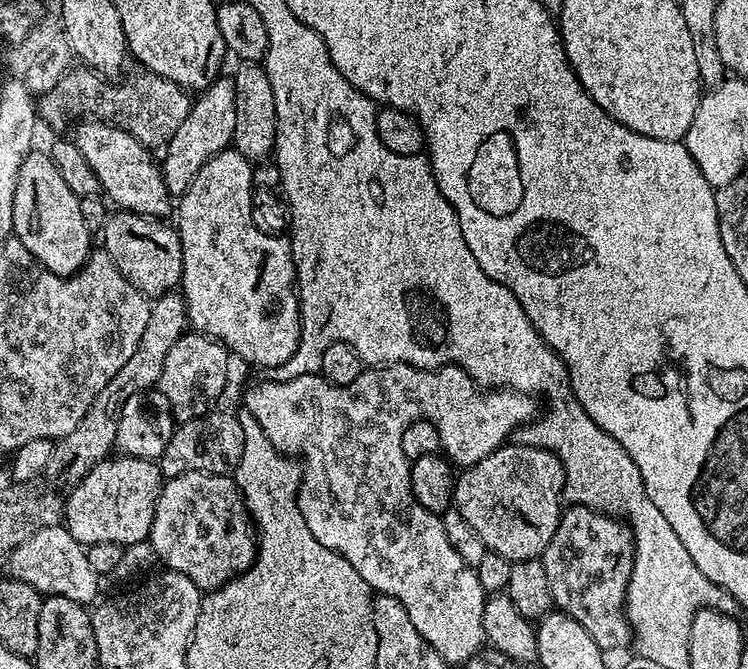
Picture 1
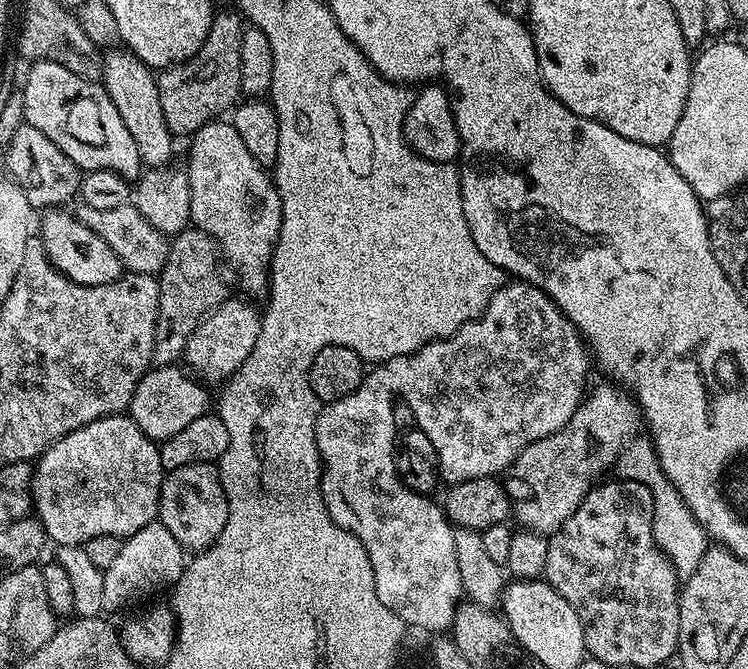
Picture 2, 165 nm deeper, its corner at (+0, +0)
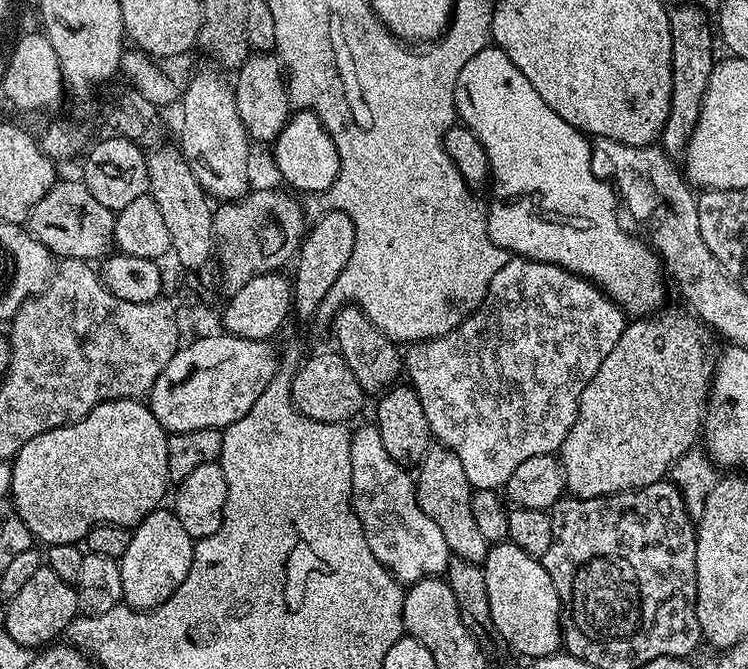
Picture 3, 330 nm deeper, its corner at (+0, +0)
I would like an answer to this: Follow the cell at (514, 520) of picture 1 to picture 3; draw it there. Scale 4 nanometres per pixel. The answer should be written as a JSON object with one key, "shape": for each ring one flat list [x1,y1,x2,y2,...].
{"shape":[[664,311,625,323,622,338,618,338,614,350,610,350,602,366,598,366,598,374,594,374,594,378,586,382,586,390,582,390,574,426,570,426,570,434,566,434,566,442,562,442,558,453,564,468,564,487,573,497,585,500,650,486,665,479,674,462,678,462,686,450,697,447,701,439,708,391,712,388,713,333,703,320,687,311]]}

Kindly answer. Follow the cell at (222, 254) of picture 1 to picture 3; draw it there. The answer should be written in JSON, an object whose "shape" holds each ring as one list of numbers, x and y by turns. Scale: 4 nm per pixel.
{"shape":[[215,67,204,68,182,92,180,108,180,141,178,147,184,155,184,161,190,166,194,178,202,185,209,197,220,202,235,202,241,196,248,195,248,146,250,139,247,131,243,128,242,119,236,109,236,94,231,83,224,81,225,73]]}

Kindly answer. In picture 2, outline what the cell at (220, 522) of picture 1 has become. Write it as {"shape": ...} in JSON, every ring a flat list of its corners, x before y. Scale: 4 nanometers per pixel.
{"shape":[[191,464,167,473,160,487,158,523,166,526,189,553,203,552,216,543,222,526,226,526,228,503,222,490,219,471,212,464]]}

